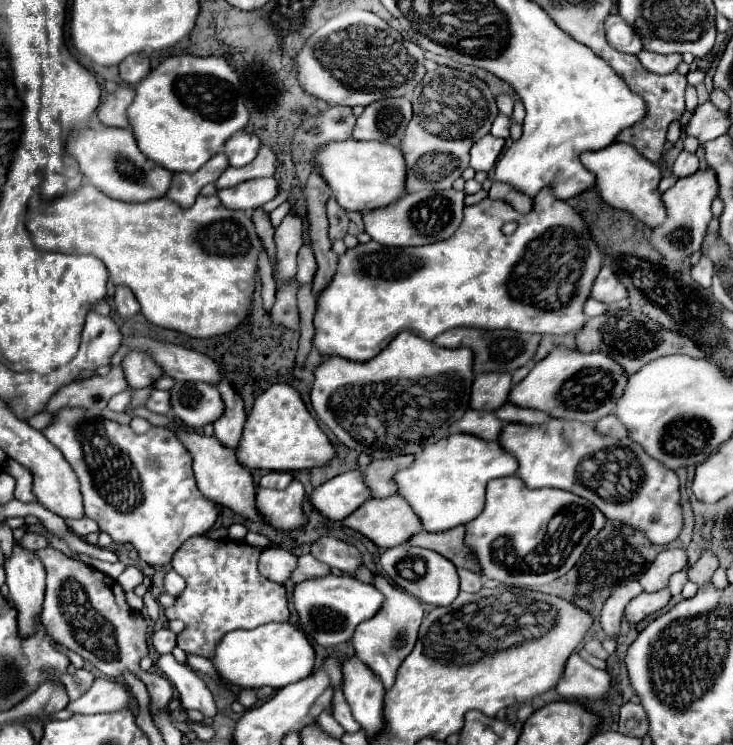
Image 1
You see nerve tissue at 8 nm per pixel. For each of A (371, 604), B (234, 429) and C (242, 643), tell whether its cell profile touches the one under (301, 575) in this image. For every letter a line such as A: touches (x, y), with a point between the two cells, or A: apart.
A: touches (313, 579)
B: apart
C: apart

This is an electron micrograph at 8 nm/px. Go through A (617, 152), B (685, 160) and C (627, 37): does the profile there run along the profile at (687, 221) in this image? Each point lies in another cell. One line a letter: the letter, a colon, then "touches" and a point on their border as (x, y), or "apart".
A: touches (666, 213)
B: touches (688, 174)
C: apart

